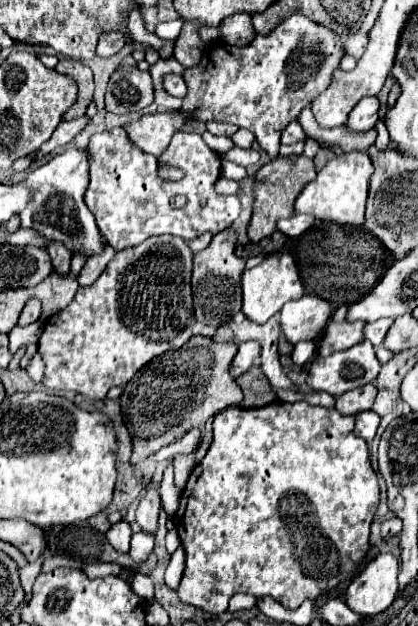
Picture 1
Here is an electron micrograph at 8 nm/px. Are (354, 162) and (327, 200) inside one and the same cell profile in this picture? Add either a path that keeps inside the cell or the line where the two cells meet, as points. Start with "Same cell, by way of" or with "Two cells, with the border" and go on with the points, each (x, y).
Same cell, by way of (342, 181)

